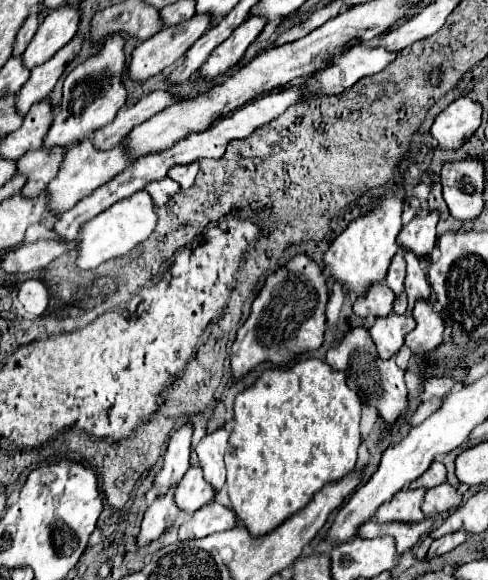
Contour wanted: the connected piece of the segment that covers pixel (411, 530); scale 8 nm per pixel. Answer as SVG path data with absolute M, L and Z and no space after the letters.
M375 520L363 522L359 526L357 536L359 538L371 538L371 536L391 536L395 538L395 548L397 554L403 554L407 548L413 548L421 534L427 534L431 528L431 520L423 522L387 522L387 524L377 524Z

